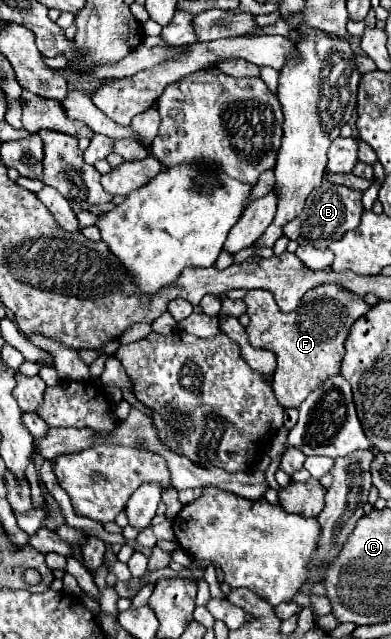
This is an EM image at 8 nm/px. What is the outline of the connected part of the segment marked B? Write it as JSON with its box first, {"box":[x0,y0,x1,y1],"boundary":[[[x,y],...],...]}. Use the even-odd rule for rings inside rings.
{"box":[284,182,364,248],"boundary":[[[322,182],[320,188],[312,190],[308,202],[300,216],[296,216],[288,226],[284,226],[284,234],[298,244],[310,244],[316,248],[328,248],[330,242],[340,240],[346,232],[354,230],[360,224],[360,216],[364,212],[362,192],[346,186],[332,186],[330,182]]]}

